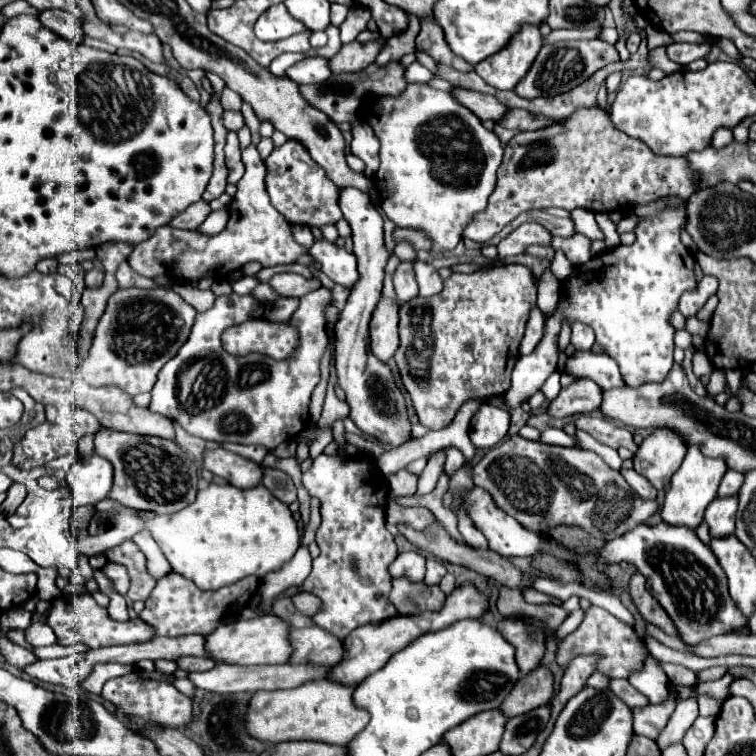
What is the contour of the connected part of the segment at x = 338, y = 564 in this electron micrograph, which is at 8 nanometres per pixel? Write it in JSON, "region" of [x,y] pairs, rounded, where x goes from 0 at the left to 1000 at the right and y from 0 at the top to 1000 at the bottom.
{"region":[[[425,599],[414,618],[401,626],[401,642],[411,657],[422,660],[427,687],[419,700],[425,734],[414,739],[414,753],[396,776],[425,792],[425,808],[411,816],[414,824],[446,845],[456,845],[475,827],[525,813],[525,806],[515,798],[517,761],[512,750],[525,737],[525,721],[509,697],[515,644],[496,618],[496,607],[483,599],[459,607]]]}

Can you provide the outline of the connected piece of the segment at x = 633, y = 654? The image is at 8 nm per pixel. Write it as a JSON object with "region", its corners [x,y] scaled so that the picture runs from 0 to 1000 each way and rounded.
{"region":[[[782,800],[774,808],[774,816],[769,827],[750,840],[739,856],[737,856],[737,877],[747,885],[761,869],[766,866],[790,866],[790,888],[803,896],[832,896],[832,888],[848,882],[848,872],[853,869],[853,858],[848,858],[848,845],[837,835],[837,829],[827,827],[816,816],[811,816],[806,808]]]}

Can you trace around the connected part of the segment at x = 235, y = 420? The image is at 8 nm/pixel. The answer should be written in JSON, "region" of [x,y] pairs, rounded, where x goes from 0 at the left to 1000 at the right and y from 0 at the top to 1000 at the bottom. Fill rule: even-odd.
{"region":[[[430,380],[406,388],[406,398],[398,398],[398,419],[385,419],[382,427],[393,435],[396,456],[390,462],[390,470],[382,475],[358,475],[348,467],[327,467],[324,472],[306,470],[295,462],[292,443],[311,430],[319,430],[324,425],[335,422],[335,406],[340,396],[335,390],[313,390],[306,388],[303,393],[287,393],[284,403],[261,417],[261,427],[255,430],[255,438],[247,448],[247,454],[237,462],[237,470],[229,472],[208,496],[208,507],[200,515],[200,533],[197,541],[202,546],[210,546],[216,552],[224,552],[233,557],[253,575],[278,583],[306,583],[319,589],[348,589],[353,597],[364,597],[366,589],[382,581],[382,567],[401,567],[403,557],[409,552],[409,536],[411,536],[411,520],[425,504],[425,475],[433,462],[433,438],[430,438],[430,419],[427,409],[438,401],[435,385]]]}

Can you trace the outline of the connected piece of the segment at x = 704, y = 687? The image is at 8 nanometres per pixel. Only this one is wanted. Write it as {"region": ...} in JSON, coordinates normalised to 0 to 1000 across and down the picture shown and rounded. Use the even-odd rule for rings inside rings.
{"region":[[[959,893],[951,901],[933,901],[933,903],[919,903],[919,911],[925,919],[948,919],[948,925],[962,925],[964,922],[964,903],[970,901],[970,893]]]}

